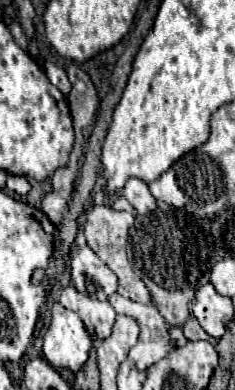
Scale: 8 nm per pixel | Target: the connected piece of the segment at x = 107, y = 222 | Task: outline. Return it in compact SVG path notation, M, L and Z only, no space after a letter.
M104 205L100 207L92 207L86 213L86 221L84 221L84 235L86 235L86 243L90 245L92 251L96 251L96 255L118 275L118 293L122 297L128 297L132 301L138 303L152 303L148 289L144 287L144 283L140 279L136 279L128 259L126 259L126 237L128 237L128 229L134 223L134 215L128 211L112 211Z

